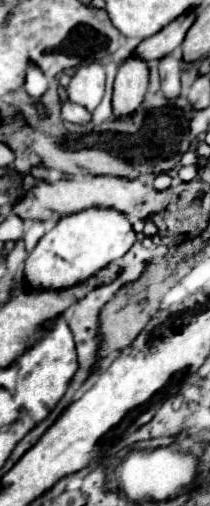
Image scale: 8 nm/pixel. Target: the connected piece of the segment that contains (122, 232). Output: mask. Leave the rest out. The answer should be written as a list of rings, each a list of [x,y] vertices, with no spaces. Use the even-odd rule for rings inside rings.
[[[103,206],[85,208],[83,212],[63,216],[55,228],[39,240],[25,262],[25,278],[33,288],[43,290],[75,286],[93,276],[99,268],[107,266],[111,260],[121,258],[135,244],[135,240],[137,234],[127,214]]]

